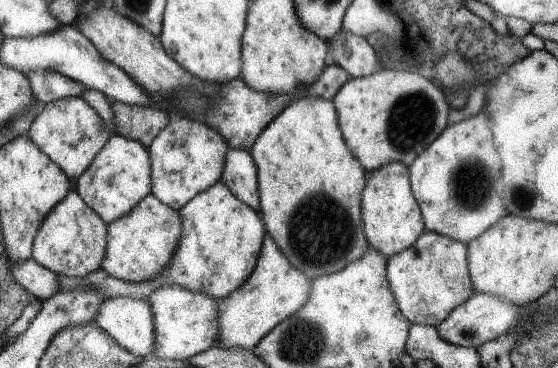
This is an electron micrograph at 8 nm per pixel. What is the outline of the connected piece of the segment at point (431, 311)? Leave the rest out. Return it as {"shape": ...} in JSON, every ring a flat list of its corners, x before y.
{"shape":[[425,231,417,242,387,260,387,282,393,292,393,298,397,300,397,308,402,315,409,320,410,324,422,324,427,326,437,326,445,320,446,316,453,308,457,308,469,298,473,292,473,282,469,274,469,251,468,246,461,244,459,240,453,240,449,236,439,236,435,232]]}

